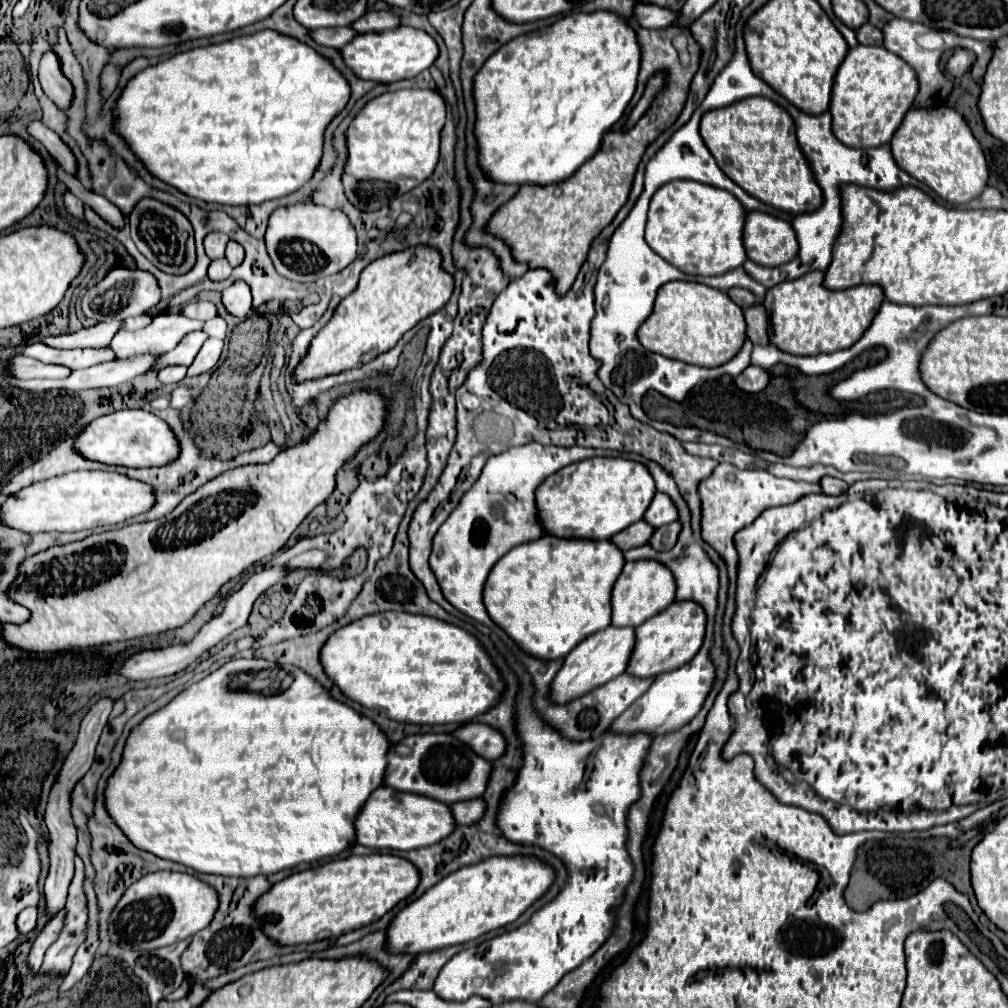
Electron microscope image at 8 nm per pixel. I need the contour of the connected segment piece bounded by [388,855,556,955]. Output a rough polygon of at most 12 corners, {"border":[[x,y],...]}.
{"border":[[538,857],[466,865],[406,905],[388,949],[426,953],[514,923],[554,885]]}

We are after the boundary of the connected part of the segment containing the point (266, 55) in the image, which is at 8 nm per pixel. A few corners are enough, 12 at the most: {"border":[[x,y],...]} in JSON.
{"border":[[272,29],[136,73],[116,131],[208,203],[314,177],[350,83]]}

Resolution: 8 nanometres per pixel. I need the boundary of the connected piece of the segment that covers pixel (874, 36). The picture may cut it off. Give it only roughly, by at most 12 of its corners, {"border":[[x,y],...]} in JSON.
{"border":[[874,25],[856,31],[860,45],[882,45],[884,33]]}

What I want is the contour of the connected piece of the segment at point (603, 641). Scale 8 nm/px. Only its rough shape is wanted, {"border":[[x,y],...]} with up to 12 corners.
{"border":[[634,629],[588,635],[566,655],[552,701],[572,701],[624,673]]}

